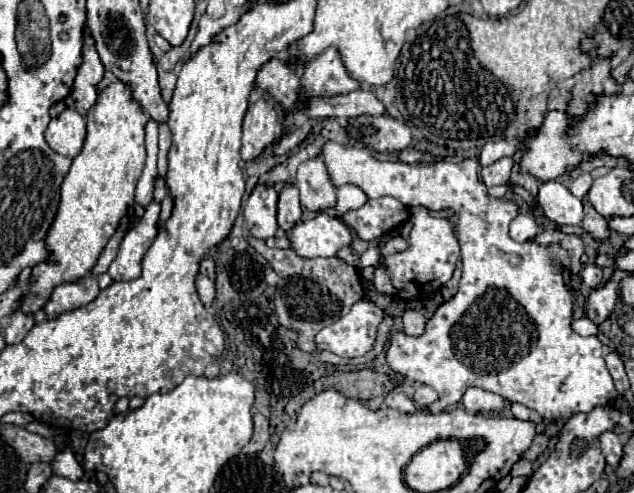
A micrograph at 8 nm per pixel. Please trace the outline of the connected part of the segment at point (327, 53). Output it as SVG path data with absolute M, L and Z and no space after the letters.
M335 47L325 49L315 61L305 65L301 77L301 103L311 97L335 97L357 91L359 83L349 77Z

